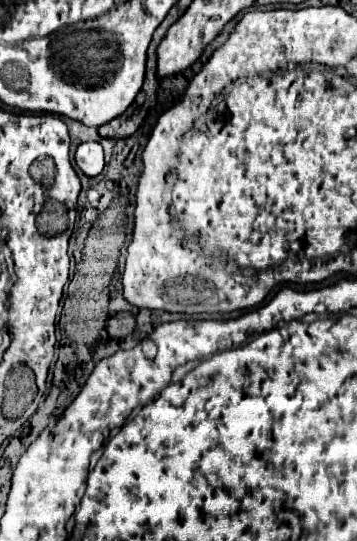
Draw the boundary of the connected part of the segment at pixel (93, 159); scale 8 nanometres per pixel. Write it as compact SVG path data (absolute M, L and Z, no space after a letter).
M82 143L74 153L76 165L82 169L84 175L96 177L104 169L104 153L100 143Z

